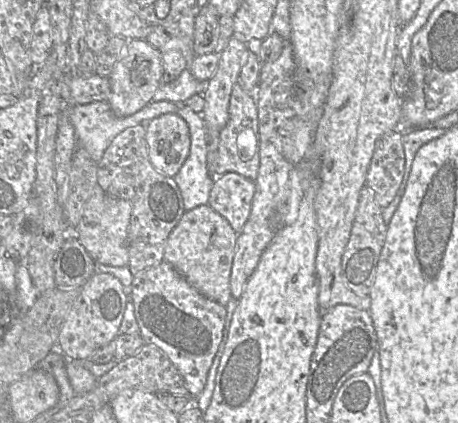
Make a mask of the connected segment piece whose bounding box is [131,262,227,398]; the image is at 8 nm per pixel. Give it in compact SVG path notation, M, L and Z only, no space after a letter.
M167 262L134 276L131 301L145 344L162 351L182 376L190 398L198 397L223 340L226 308L203 296Z

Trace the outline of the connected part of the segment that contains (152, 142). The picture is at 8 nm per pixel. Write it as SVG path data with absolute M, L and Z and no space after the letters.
M164 114L146 123L148 155L153 167L165 176L178 173L190 152L190 132L177 114Z

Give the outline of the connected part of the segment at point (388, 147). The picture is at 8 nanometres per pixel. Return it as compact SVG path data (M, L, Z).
M402 130L391 131L377 140L365 175L364 187L371 189L381 209L396 196L404 170Z

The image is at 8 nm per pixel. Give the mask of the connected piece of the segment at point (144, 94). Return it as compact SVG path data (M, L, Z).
M129 40L109 76L110 92L107 101L114 114L118 117L130 116L152 102L162 84L162 75L162 53L145 40Z

